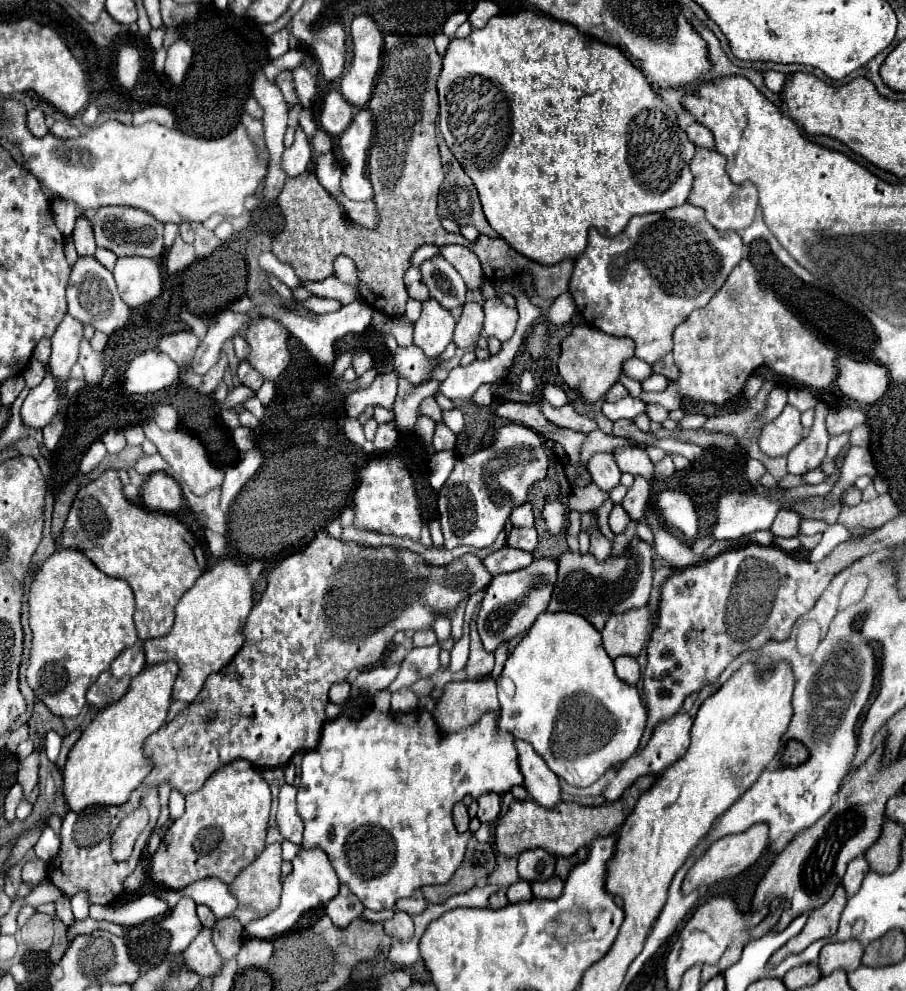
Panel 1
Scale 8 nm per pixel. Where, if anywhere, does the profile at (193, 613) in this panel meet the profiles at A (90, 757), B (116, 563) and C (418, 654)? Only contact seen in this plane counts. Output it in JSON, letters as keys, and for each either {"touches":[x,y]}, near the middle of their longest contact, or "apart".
{"A":{"touches":[176,674]},"B":{"touches":[175,607]},"C":"apart"}

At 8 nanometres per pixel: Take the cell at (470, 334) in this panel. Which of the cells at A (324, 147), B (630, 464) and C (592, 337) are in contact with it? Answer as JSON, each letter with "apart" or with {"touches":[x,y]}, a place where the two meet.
{"A":"apart","B":"apart","C":"apart"}

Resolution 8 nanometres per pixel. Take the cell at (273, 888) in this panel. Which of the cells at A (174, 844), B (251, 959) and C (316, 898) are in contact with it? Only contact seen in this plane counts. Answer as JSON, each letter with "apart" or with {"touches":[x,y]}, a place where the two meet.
{"A":{"touches":[247,865]},"B":"apart","C":{"touches":[280,898]}}

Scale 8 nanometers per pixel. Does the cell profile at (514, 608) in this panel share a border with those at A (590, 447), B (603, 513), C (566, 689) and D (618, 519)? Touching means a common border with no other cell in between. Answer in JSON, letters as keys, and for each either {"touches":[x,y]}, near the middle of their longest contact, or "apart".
{"A":"apart","B":"apart","C":{"touches":[535,620]},"D":"apart"}

